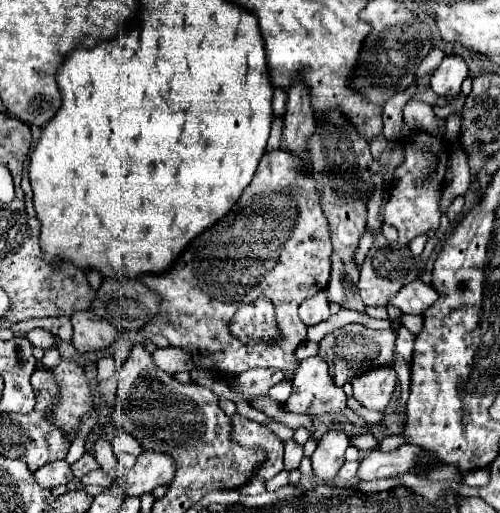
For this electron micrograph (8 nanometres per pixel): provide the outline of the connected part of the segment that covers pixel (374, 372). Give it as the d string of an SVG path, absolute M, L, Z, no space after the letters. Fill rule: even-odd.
M379 365L353 377L351 385L353 385L353 397L363 407L371 411L385 411L391 403L397 385L397 373L391 365Z

